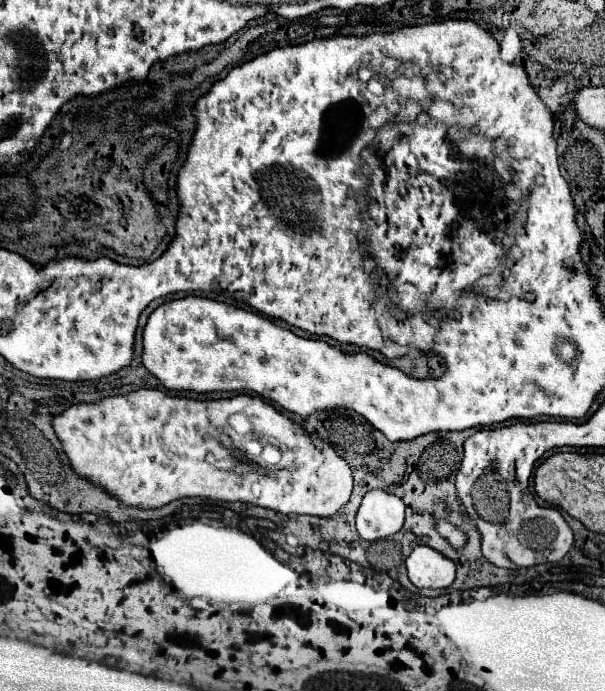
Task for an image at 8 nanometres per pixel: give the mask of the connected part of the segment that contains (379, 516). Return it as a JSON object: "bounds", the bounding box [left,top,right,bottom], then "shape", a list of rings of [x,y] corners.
{"bounds":[357,490,405,542],"shape":[[[371,490],[359,506],[357,532],[367,542],[389,538],[401,530],[403,516],[405,504],[401,498],[383,490]]]}

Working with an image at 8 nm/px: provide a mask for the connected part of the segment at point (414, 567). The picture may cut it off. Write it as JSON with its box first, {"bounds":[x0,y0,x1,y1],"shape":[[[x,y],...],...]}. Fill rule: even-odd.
{"bounds":[405,546,457,590],"shape":[[[417,546],[405,560],[409,580],[417,588],[441,590],[449,588],[455,582],[457,566],[453,560],[429,546]]]}

